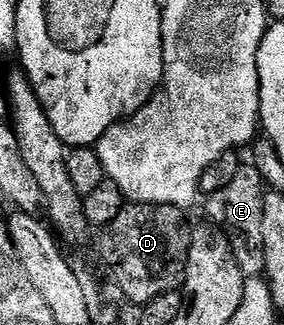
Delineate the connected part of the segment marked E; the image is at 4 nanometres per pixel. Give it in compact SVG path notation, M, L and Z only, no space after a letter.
M243 164L236 177L220 192L209 195L206 214L211 223L225 232L230 247L247 278L257 278L265 271L264 264L264 196L268 192L260 172L253 164Z

